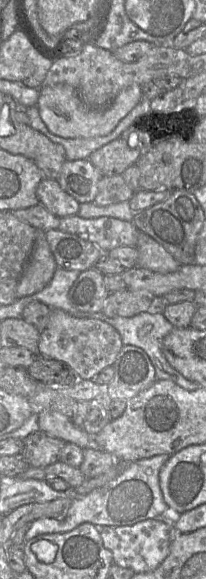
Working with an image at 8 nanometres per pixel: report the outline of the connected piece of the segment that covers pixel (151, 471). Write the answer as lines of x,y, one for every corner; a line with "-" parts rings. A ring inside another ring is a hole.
156,455
130,463
124,463
117,477
102,487
83,496
74,496
73,502
64,519
39,518
30,524
25,535
28,541
38,535
68,532
82,523
96,527
127,526
140,521
158,518
169,509
160,488
159,474
171,455

